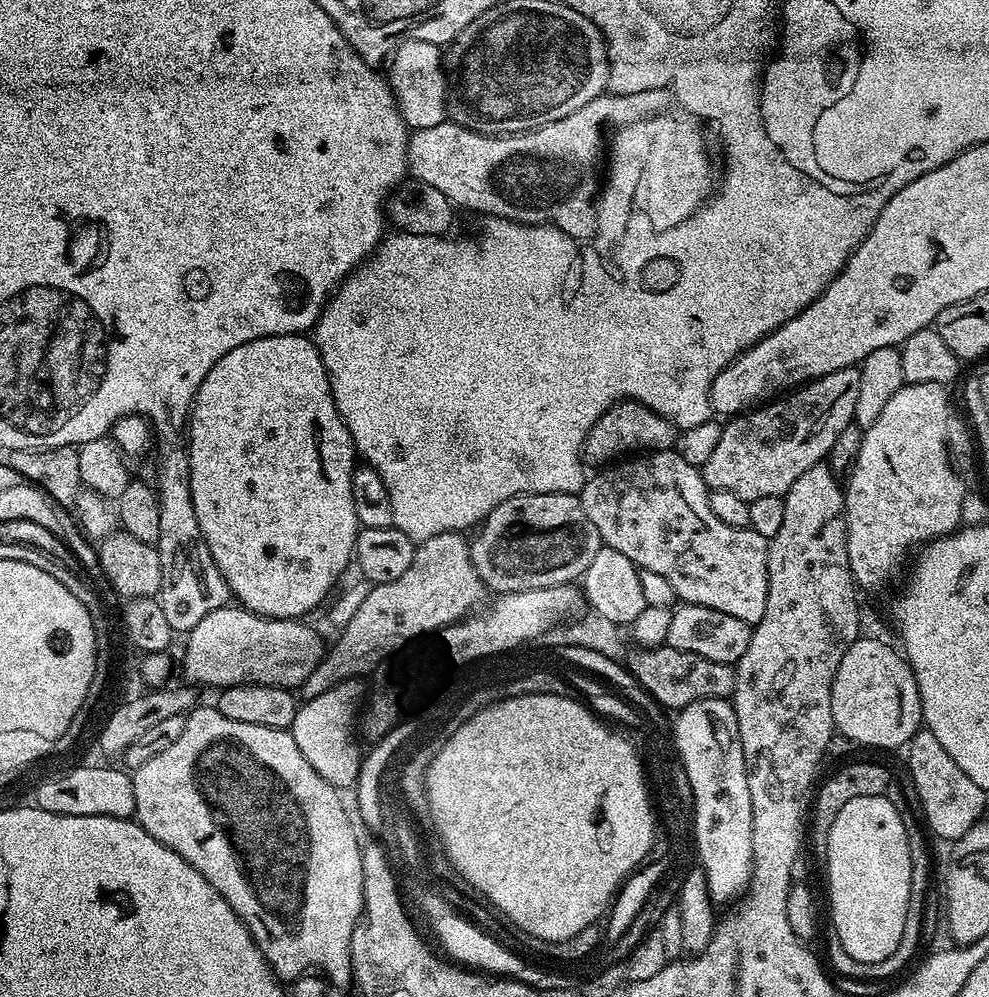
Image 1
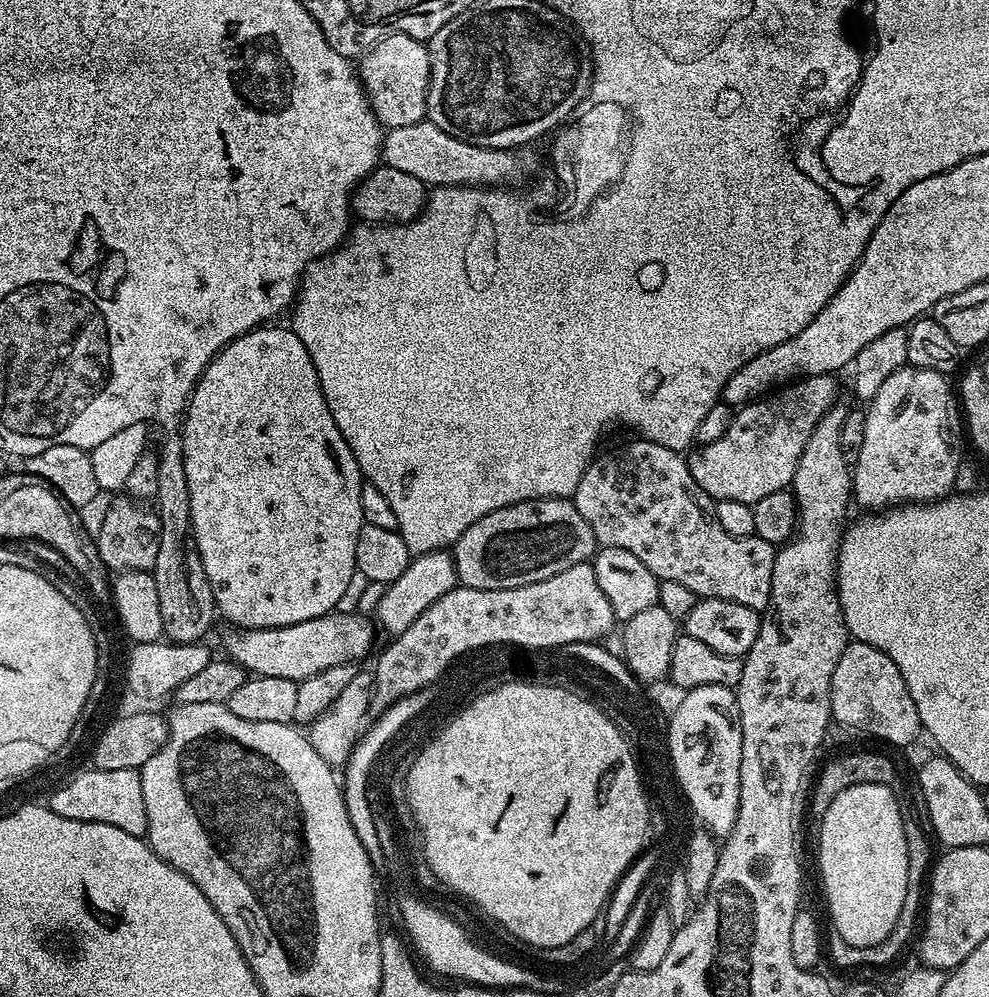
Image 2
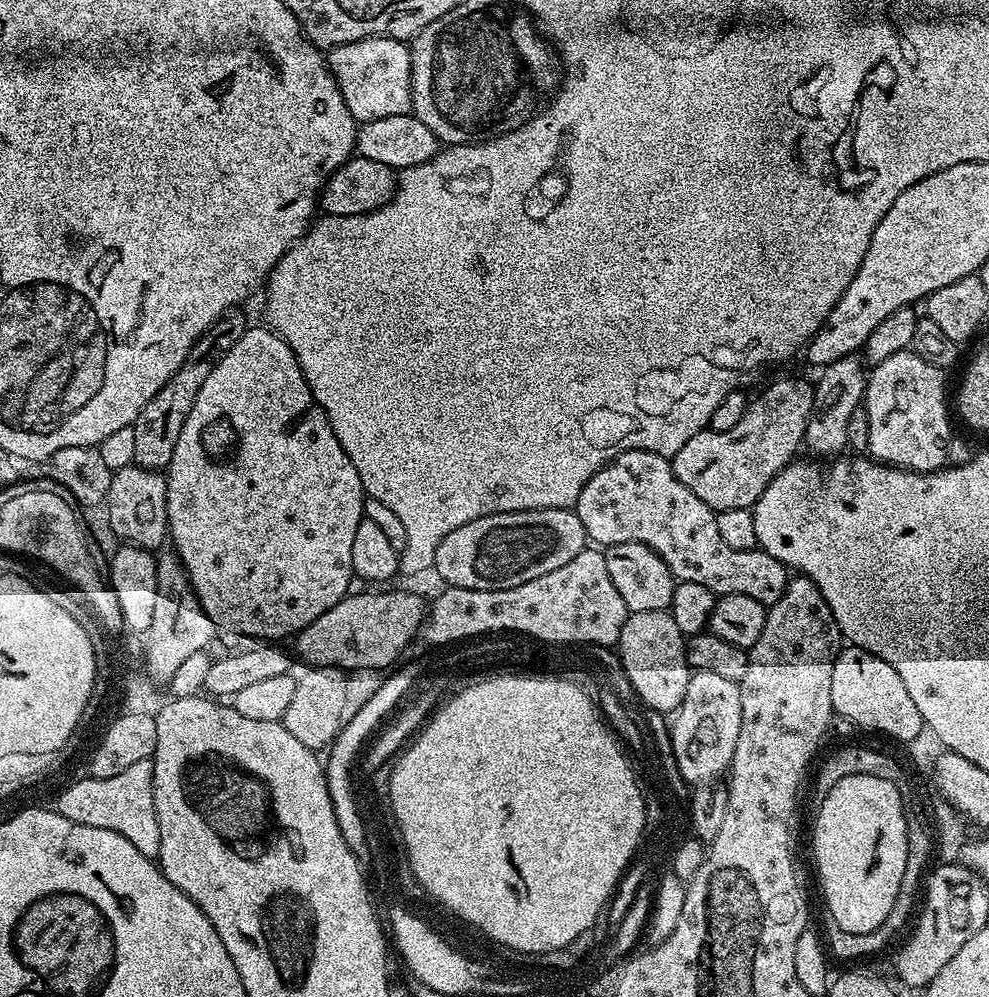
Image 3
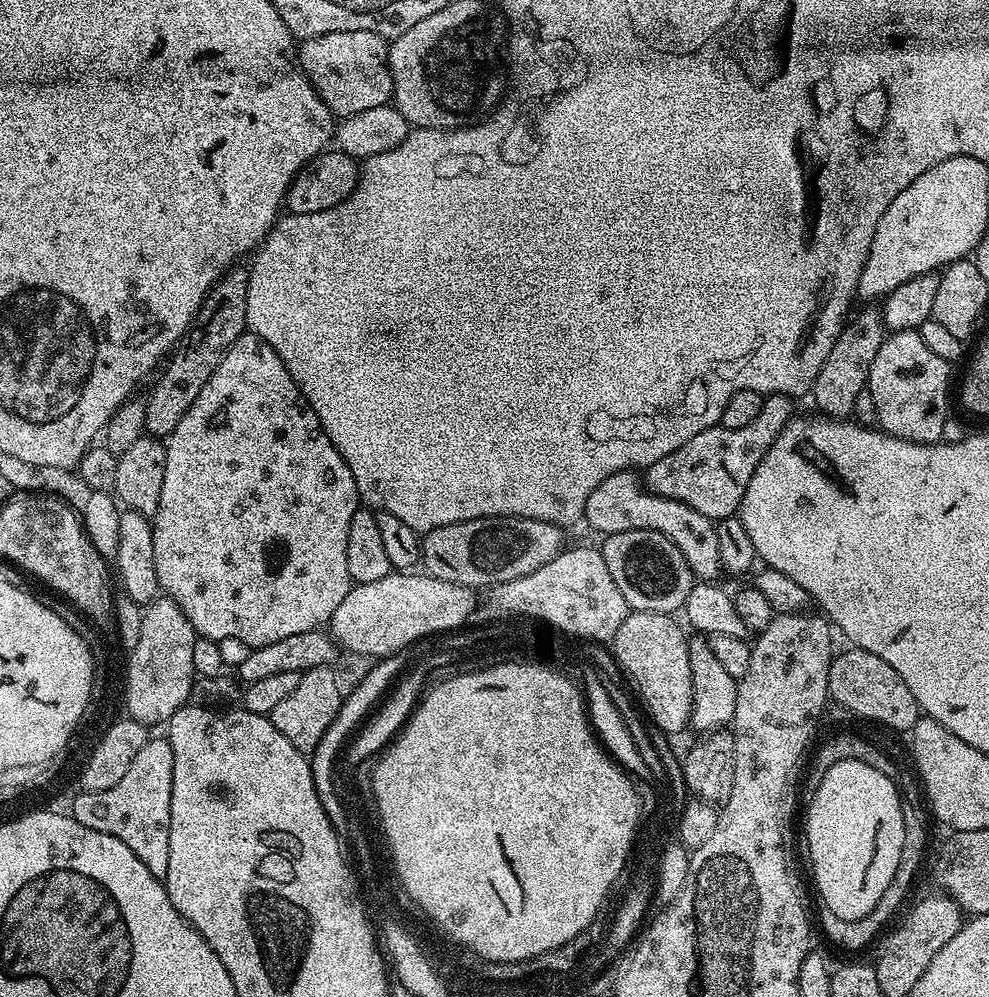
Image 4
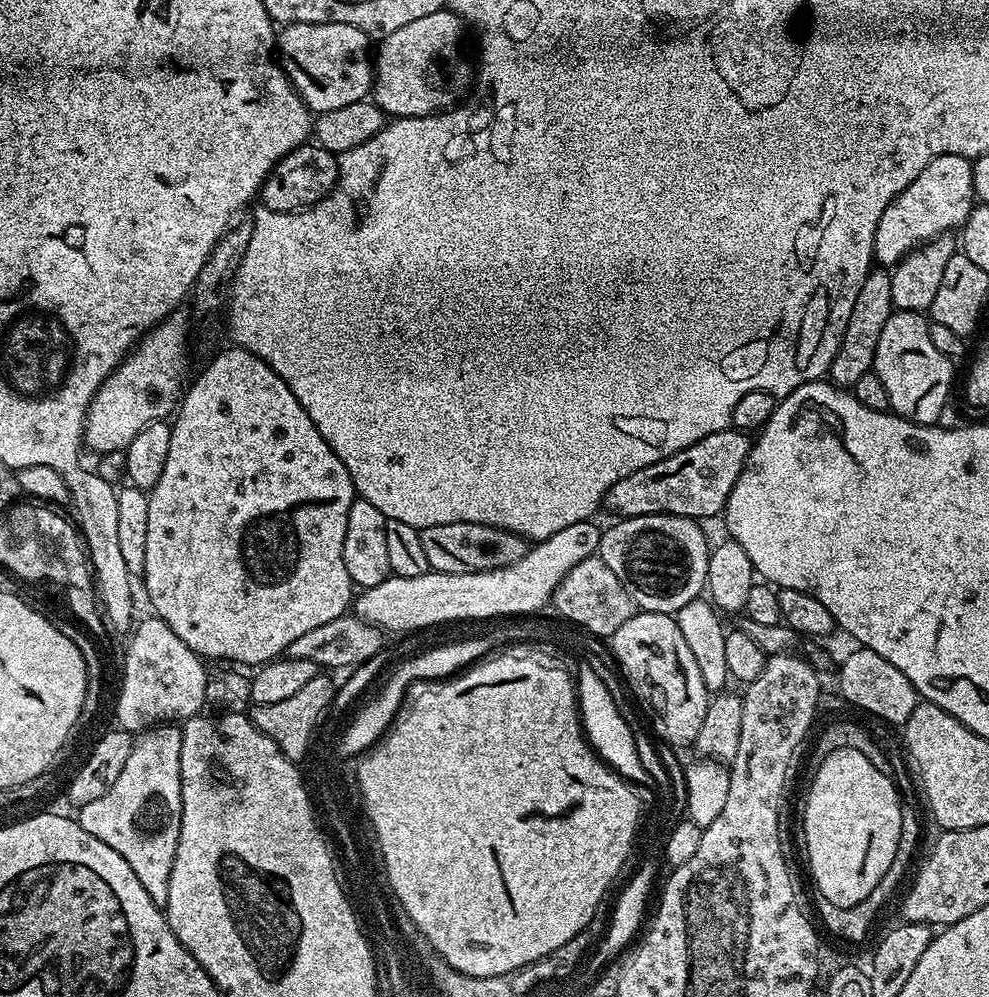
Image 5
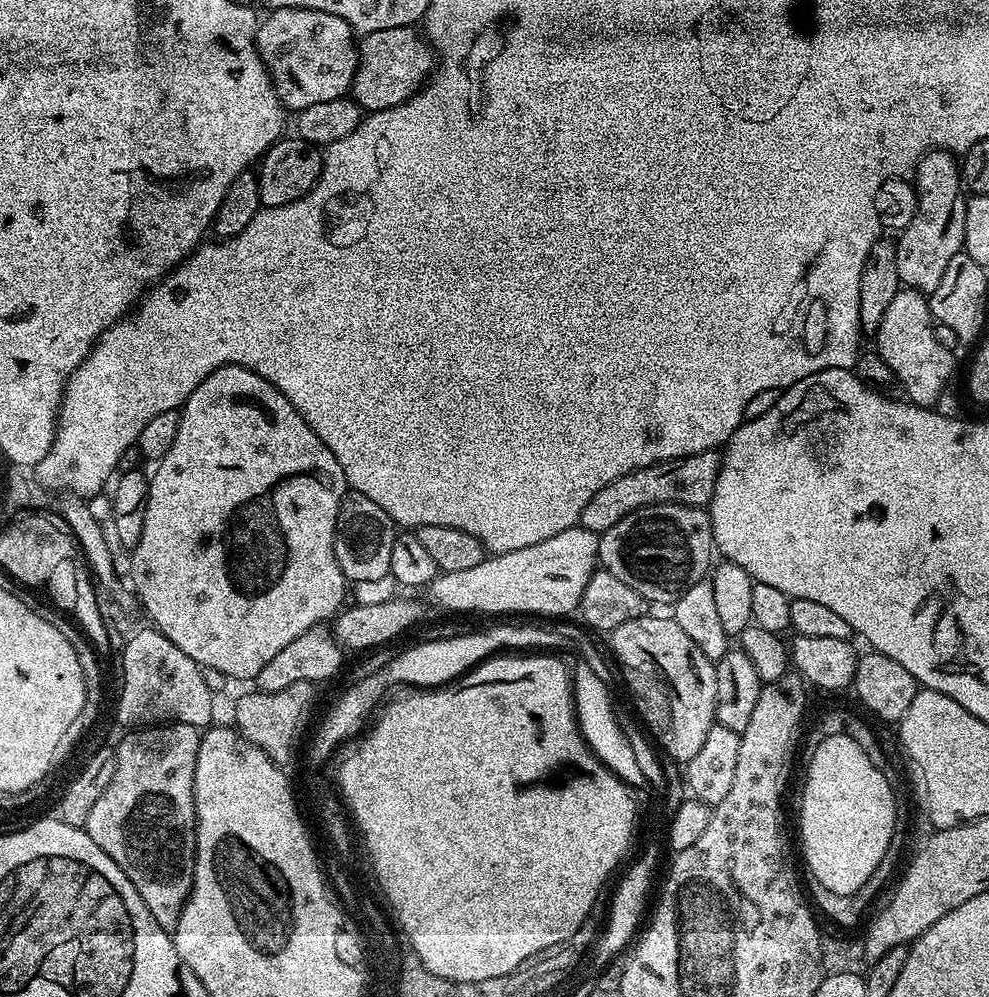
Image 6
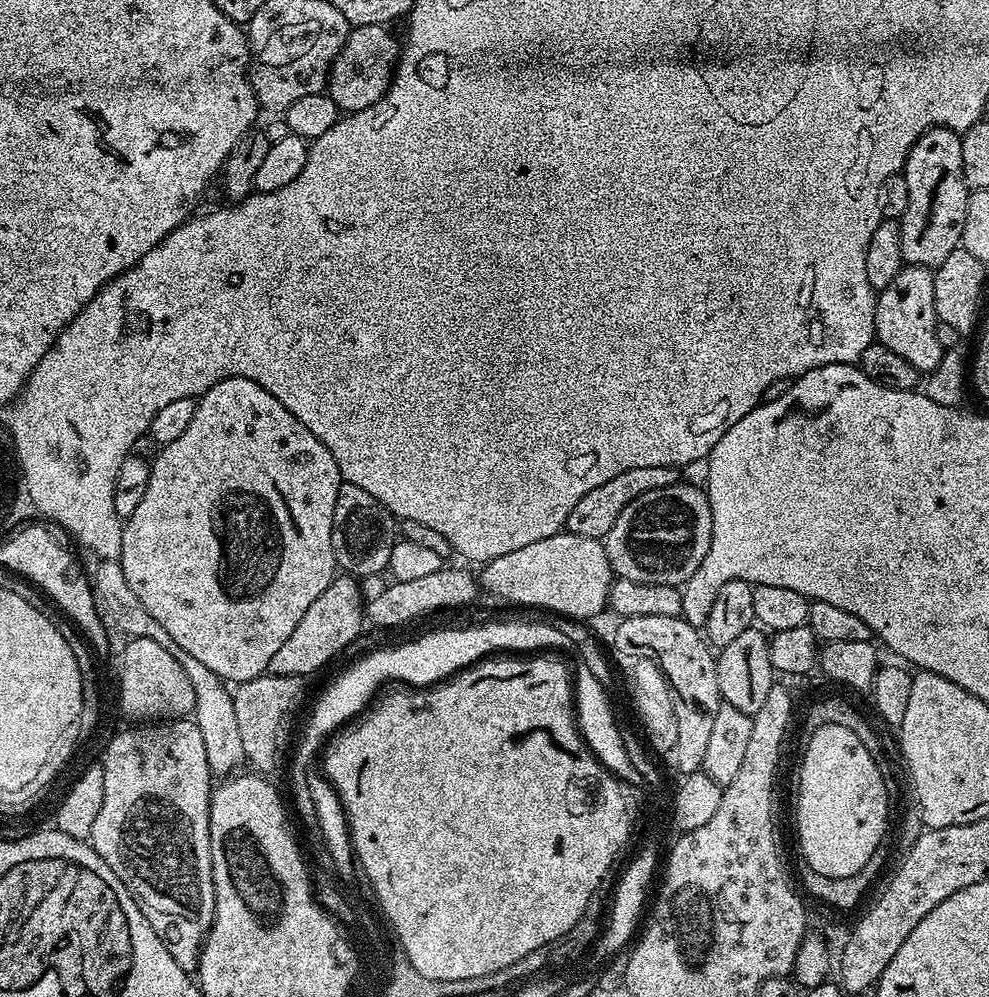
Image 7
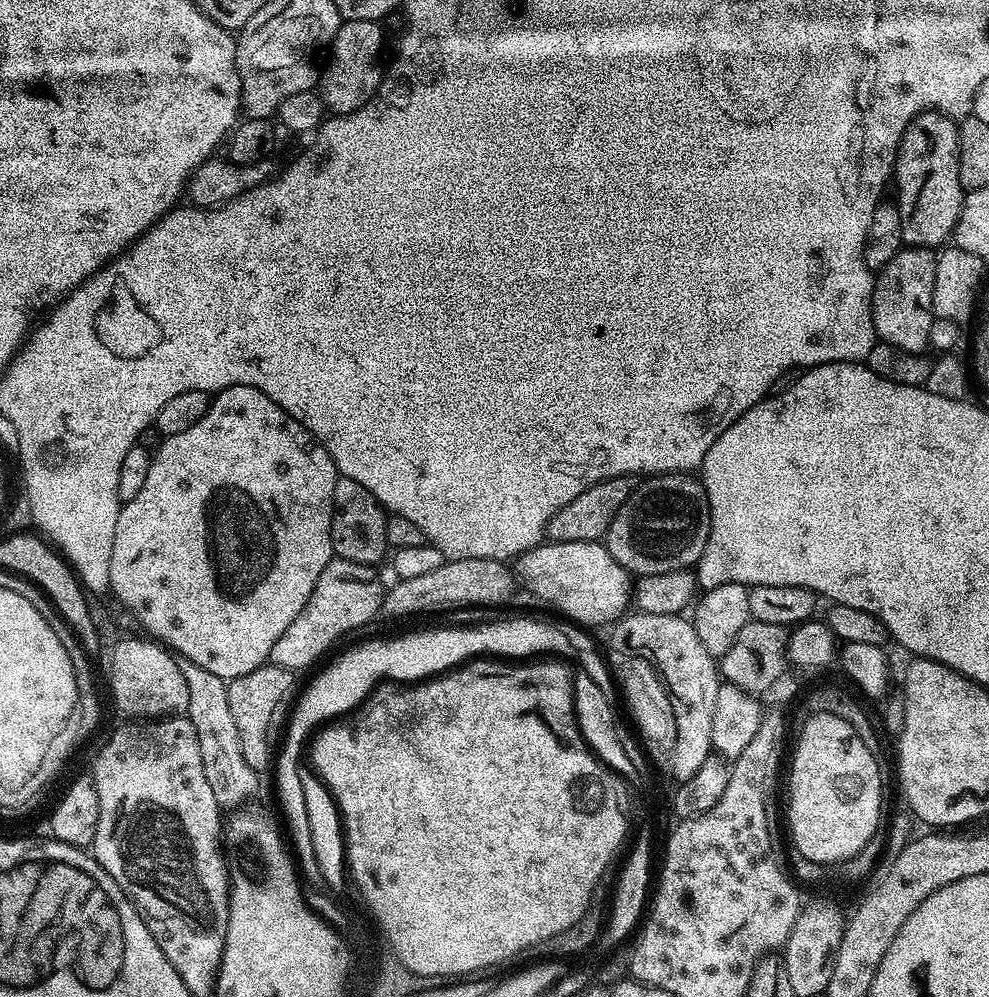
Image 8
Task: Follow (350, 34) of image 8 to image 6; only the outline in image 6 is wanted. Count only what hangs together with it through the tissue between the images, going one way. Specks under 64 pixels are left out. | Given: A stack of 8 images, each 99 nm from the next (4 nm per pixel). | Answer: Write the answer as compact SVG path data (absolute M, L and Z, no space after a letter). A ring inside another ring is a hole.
M415 27L374 30L359 41L351 99L365 113L390 110L419 92L434 71L434 49Z

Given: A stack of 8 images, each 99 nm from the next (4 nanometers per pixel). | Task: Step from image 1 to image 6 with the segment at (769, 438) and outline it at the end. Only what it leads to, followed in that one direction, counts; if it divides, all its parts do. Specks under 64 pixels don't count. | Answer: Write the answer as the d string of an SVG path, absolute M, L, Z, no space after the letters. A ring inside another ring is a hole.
M713 450L681 460L663 460L660 464L651 464L630 474L622 474L622 478L614 478L610 486L602 486L602 490L598 490L598 494L586 502L586 510L582 510L580 515L579 527L599 534L610 530L610 526L626 518L626 514L651 504L689 504L695 508L707 506L712 503L721 459L721 453Z

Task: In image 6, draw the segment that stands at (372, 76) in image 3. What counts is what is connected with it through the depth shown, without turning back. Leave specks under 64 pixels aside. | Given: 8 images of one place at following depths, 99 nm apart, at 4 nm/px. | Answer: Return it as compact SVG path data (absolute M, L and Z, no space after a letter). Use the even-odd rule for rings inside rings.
M277 8L267 13L268 17L259 21L256 30L256 48L262 62L268 68L267 79L272 80L274 95L285 109L300 112L314 102L334 102L349 95L352 79L356 73L358 40L352 27L334 14L326 14L309 8Z

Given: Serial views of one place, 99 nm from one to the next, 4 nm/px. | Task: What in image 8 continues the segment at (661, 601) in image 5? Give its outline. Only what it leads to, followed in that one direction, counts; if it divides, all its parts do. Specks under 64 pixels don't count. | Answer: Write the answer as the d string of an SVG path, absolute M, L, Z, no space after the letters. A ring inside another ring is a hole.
M664 472L660 476L641 479L633 487L630 498L618 510L614 522L610 522L606 537L608 553L633 577L643 578L654 574L666 574L670 570L682 570L699 565L700 556L706 550L710 534L710 506L703 483L695 475L683 472Z

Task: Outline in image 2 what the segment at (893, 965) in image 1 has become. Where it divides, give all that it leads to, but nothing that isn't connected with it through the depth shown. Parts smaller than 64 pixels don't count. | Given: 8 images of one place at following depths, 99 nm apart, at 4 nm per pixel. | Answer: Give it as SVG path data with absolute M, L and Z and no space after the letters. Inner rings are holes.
M905 807L904 813L904 833L906 834L906 846L908 847L908 881L906 882L906 902L902 902L902 914L898 914L898 922L894 922L894 930L878 946L869 948L850 948L843 943L836 942L832 948L832 956L844 968L856 968L859 964L888 964L904 947L908 944L908 939L913 936L918 928L918 921L922 916L922 889L926 884L926 873L933 863L932 848L928 845L930 836L927 831L920 829L920 824L916 821L916 812L912 808Z

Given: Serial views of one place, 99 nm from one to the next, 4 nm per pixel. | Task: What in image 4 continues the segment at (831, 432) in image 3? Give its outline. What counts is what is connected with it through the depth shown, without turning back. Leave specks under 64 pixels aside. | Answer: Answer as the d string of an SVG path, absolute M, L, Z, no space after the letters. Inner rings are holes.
M864 306L861 312L853 311L844 329L838 334L830 354L826 354L826 362L822 362L822 370L818 370L818 378L814 378L810 400L817 404L819 411L833 418L848 418L854 410L854 398L862 394L868 387L870 362L878 354L878 346L882 346L886 329L884 313L879 307Z

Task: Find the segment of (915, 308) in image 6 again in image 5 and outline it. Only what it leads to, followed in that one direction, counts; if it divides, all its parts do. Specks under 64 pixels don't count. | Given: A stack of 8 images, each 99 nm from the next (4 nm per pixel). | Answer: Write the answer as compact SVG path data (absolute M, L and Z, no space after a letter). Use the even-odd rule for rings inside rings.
M899 310L893 311L890 318L886 318L886 326L882 329L882 335L878 337L878 350L876 357L872 363L875 374L878 378L882 378L882 386L886 386L886 398L888 399L888 407L891 411L895 412L897 416L913 420L915 424L936 424L939 421L939 416L943 414L944 407L948 404L948 391L952 388L952 368L954 368L953 361L946 358L946 354L941 354L934 342L930 342L930 330L928 329L930 320L927 315L918 312L902 312Z

